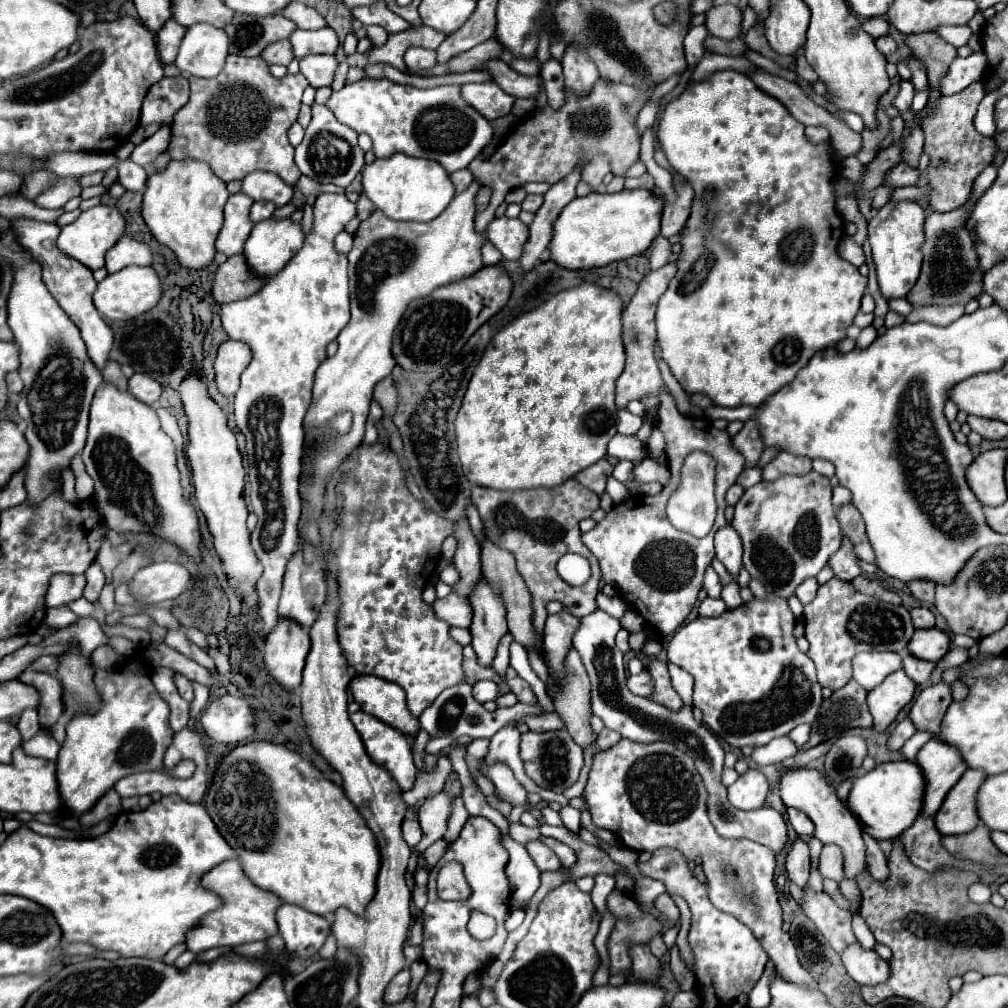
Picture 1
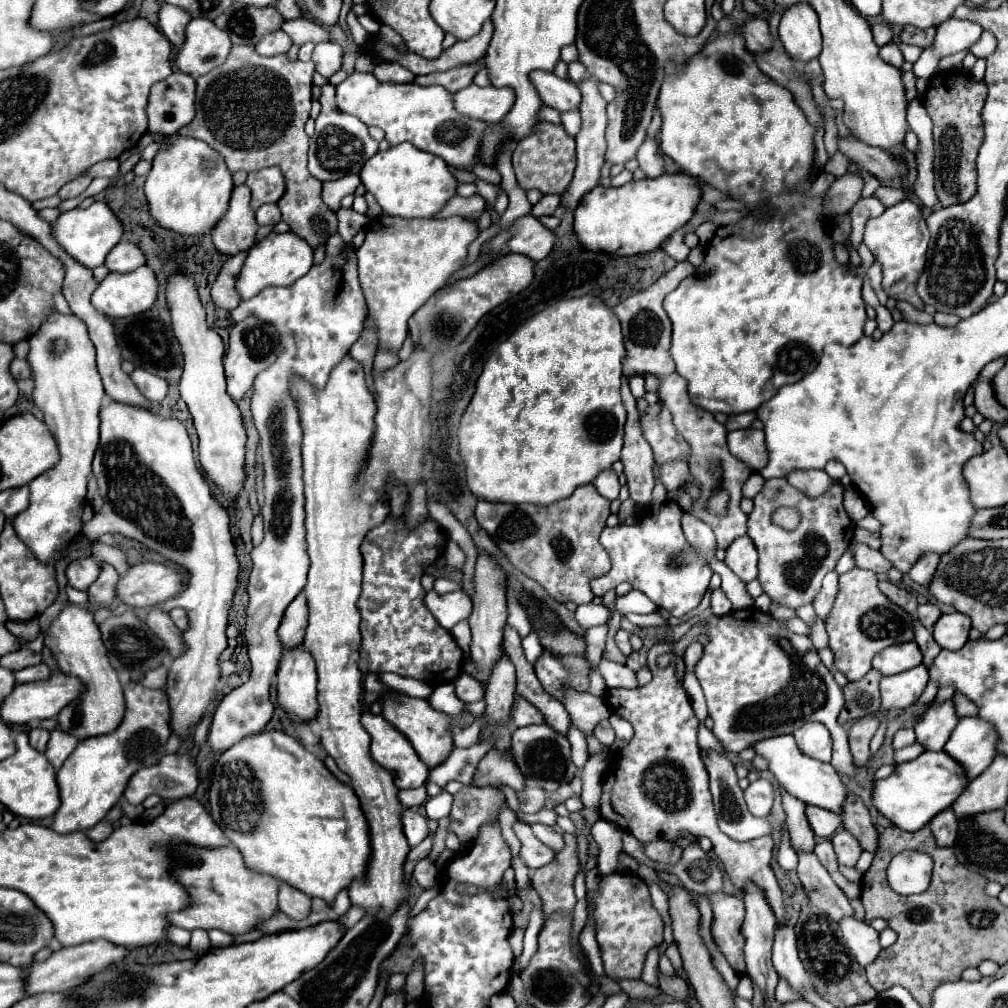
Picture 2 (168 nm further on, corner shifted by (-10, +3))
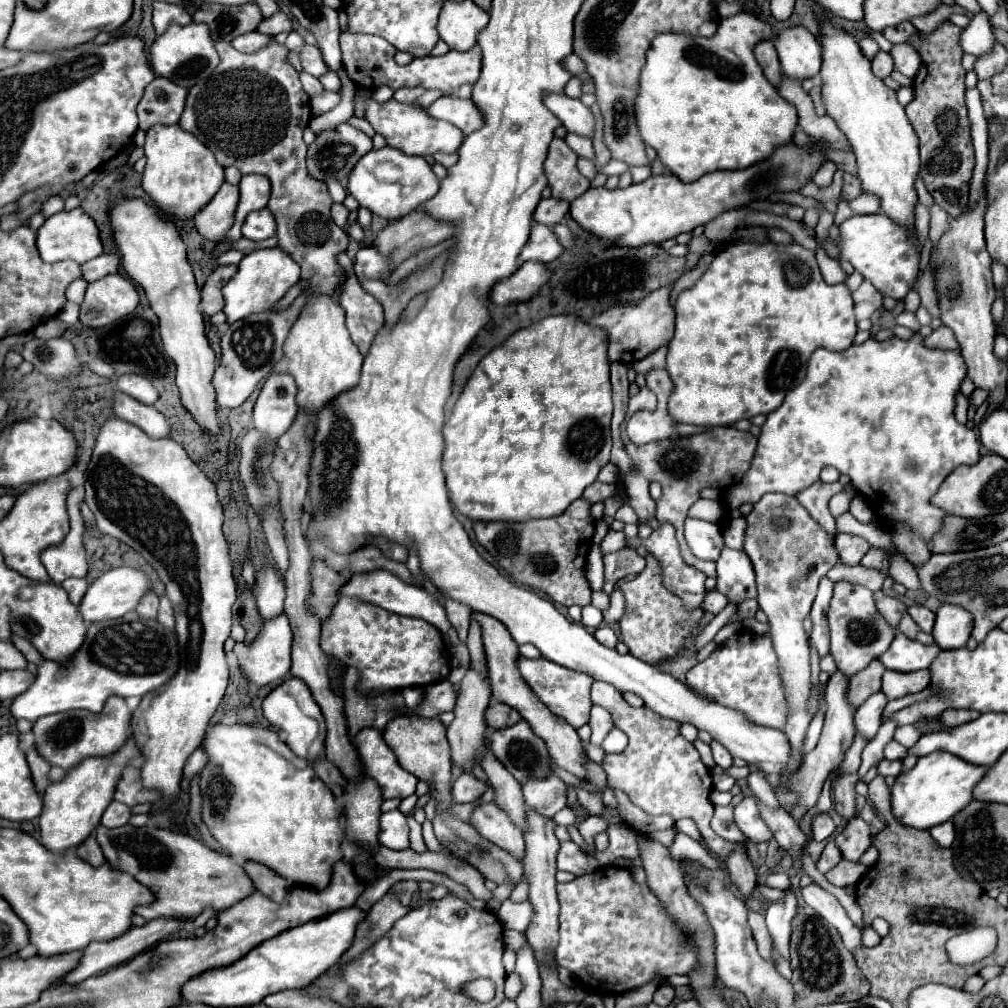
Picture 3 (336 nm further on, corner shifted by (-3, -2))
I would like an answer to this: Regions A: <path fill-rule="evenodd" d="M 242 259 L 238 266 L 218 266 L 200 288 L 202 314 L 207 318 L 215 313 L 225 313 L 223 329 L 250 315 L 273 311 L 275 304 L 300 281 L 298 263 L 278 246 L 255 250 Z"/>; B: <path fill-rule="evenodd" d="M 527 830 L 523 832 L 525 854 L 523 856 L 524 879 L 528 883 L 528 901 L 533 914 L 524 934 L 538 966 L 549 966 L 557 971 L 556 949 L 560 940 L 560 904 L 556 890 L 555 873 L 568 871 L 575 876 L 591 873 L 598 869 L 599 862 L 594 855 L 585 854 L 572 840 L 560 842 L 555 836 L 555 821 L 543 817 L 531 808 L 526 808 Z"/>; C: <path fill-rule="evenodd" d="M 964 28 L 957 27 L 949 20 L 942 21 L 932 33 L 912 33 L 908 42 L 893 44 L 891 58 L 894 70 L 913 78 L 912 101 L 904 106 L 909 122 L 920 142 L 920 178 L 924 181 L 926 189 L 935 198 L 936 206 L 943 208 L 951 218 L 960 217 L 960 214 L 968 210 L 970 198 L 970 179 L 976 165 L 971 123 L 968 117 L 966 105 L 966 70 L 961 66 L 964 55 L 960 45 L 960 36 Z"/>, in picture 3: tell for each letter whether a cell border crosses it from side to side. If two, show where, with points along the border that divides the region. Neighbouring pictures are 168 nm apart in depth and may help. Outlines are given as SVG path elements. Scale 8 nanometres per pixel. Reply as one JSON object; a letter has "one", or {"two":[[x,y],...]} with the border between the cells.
{"A":{"two":[[238,266],[234,275],[221,288],[223,298],[222,311]]},"B":{"two":[[560,842],[555,856],[555,866],[558,869]]},"C":{"two":[[908,42],[918,54],[920,61],[914,77]]}}

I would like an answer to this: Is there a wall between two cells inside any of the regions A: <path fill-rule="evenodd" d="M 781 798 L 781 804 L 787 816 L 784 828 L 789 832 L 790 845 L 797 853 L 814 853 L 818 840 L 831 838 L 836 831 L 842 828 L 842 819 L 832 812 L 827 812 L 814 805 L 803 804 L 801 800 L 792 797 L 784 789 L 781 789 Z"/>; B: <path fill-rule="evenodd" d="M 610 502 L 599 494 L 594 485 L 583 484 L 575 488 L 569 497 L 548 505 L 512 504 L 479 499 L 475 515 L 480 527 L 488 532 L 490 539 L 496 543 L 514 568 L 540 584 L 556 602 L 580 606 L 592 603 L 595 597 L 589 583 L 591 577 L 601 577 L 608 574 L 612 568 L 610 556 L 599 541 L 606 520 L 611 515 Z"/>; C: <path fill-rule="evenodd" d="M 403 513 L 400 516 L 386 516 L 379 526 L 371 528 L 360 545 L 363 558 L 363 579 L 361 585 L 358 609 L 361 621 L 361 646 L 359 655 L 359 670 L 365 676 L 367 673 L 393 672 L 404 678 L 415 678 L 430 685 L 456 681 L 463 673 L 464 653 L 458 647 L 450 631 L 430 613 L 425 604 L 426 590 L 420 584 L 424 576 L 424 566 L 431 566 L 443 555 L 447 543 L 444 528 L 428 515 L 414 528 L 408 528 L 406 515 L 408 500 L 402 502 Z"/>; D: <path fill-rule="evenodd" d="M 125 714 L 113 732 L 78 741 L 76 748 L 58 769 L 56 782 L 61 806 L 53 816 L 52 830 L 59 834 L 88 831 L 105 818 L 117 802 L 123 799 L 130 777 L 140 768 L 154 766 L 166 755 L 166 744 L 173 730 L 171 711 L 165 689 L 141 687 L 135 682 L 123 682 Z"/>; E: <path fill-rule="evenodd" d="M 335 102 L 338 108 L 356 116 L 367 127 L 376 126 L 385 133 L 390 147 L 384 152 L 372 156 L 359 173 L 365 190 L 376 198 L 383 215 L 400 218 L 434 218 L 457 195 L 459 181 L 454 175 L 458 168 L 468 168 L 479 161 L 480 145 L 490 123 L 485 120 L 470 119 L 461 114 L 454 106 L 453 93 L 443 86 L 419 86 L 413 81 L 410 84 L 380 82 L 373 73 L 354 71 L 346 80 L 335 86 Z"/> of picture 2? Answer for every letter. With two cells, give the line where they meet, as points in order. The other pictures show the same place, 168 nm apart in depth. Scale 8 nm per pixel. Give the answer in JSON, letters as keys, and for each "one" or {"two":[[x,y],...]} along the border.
{"A":{"two":[[806,804],[804,808],[805,817],[809,827],[818,839]]},"B":"one","C":"one","D":"one","E":{"two":[[390,146],[408,142],[418,149],[441,157],[453,170]]}}

